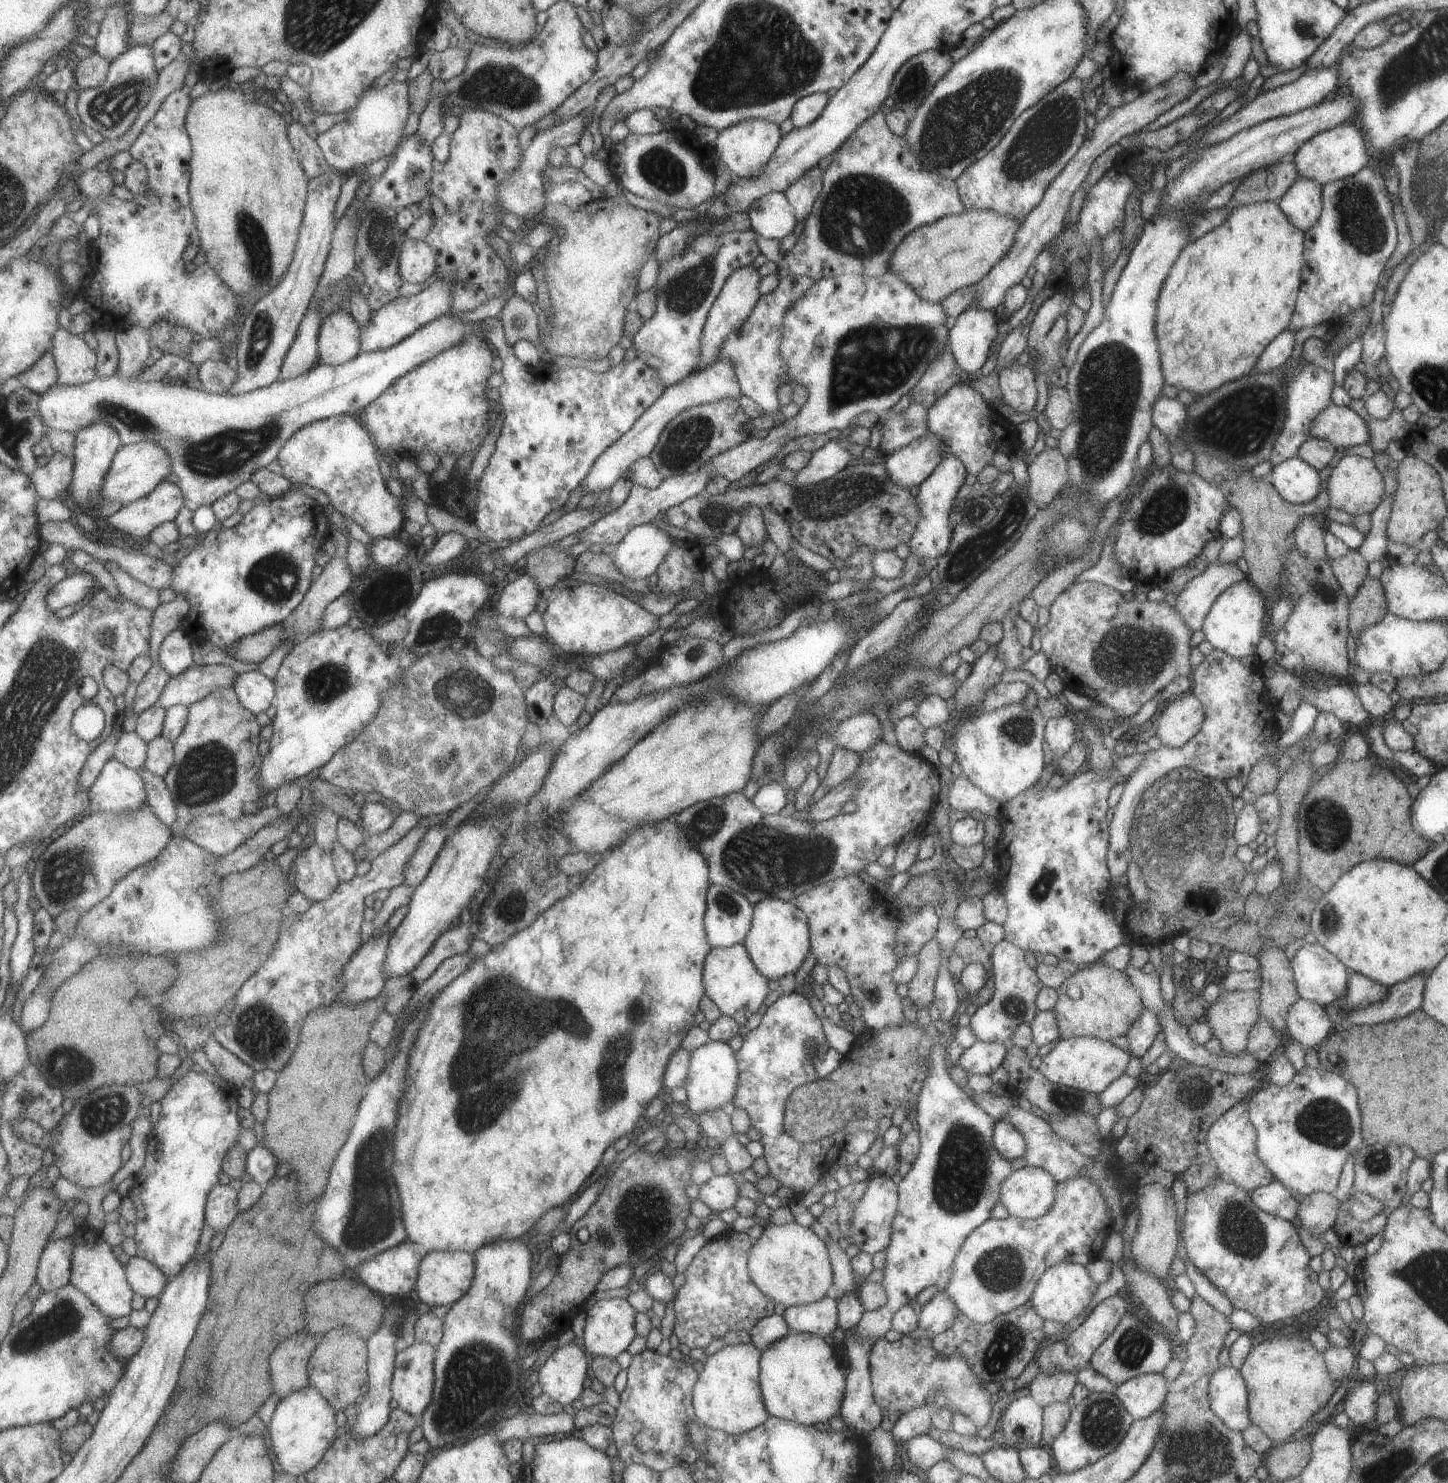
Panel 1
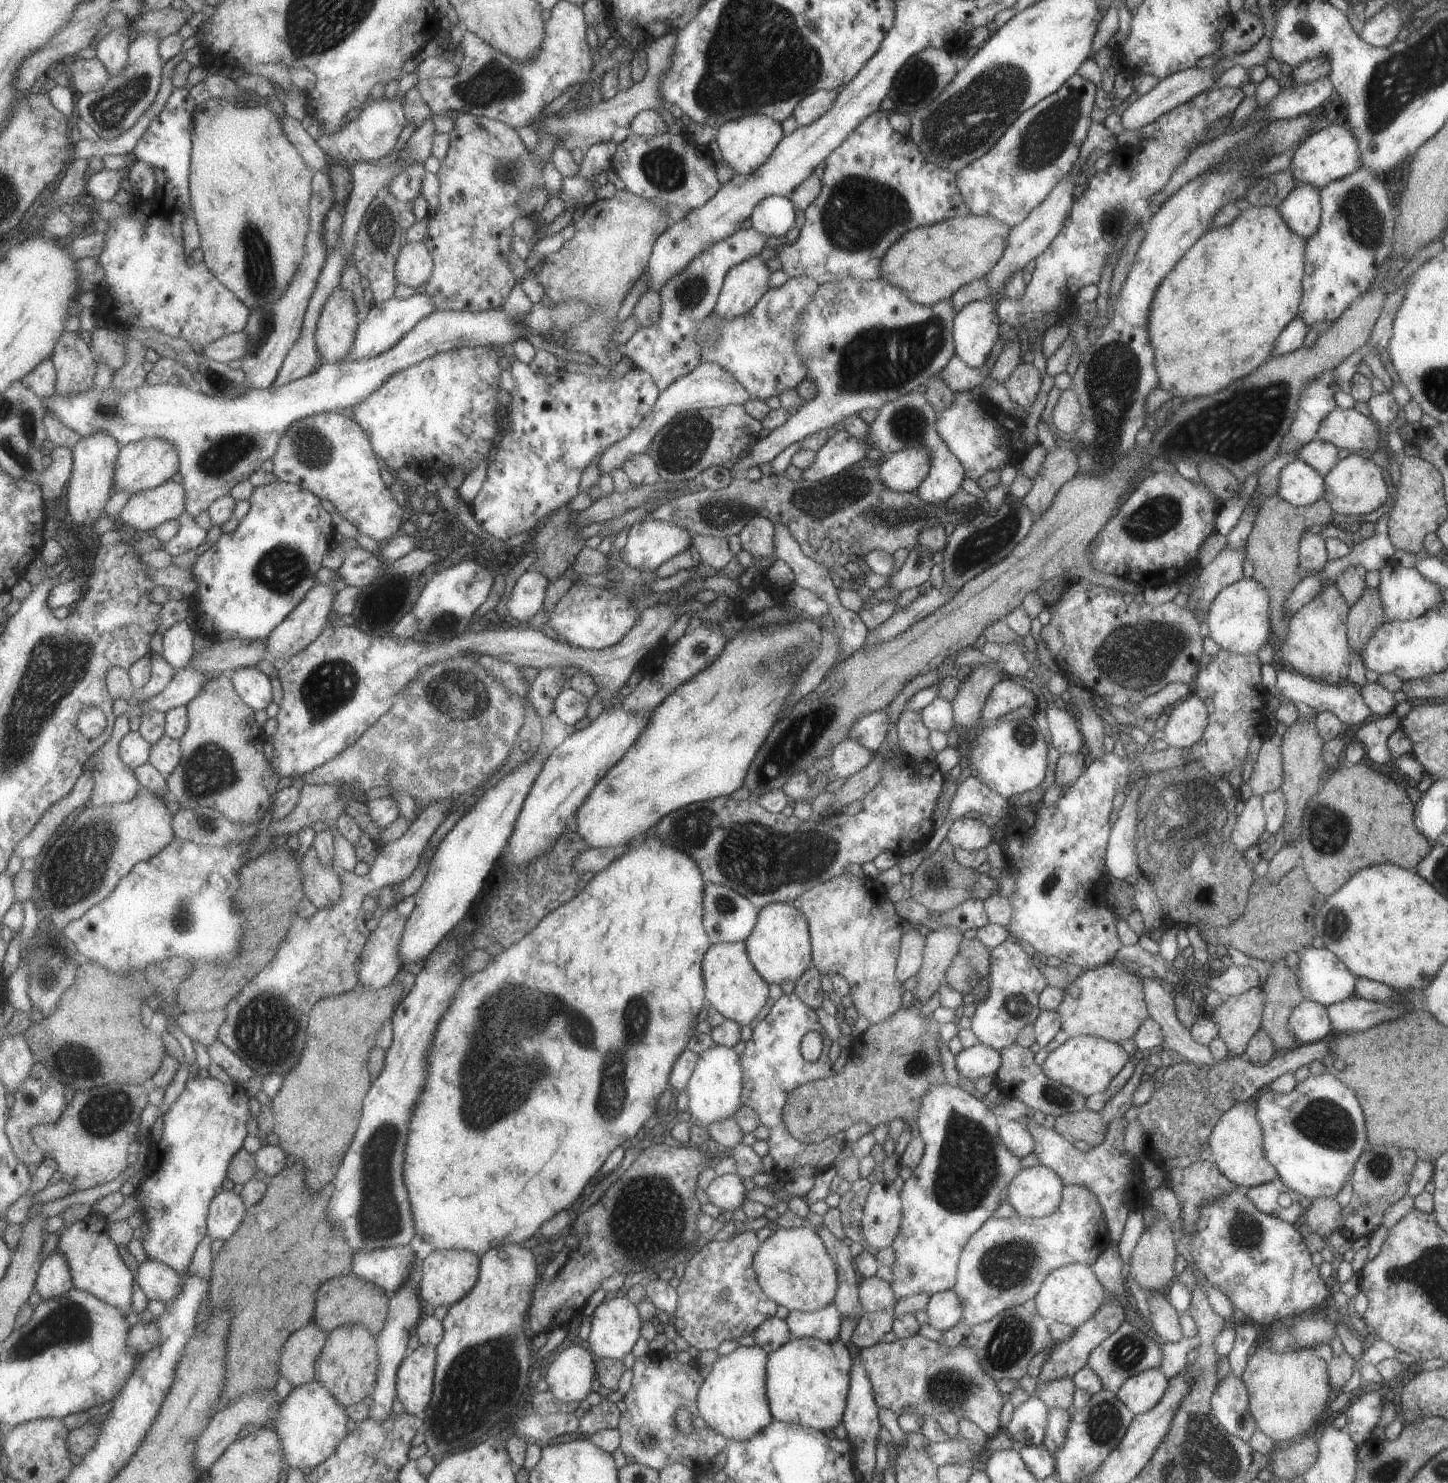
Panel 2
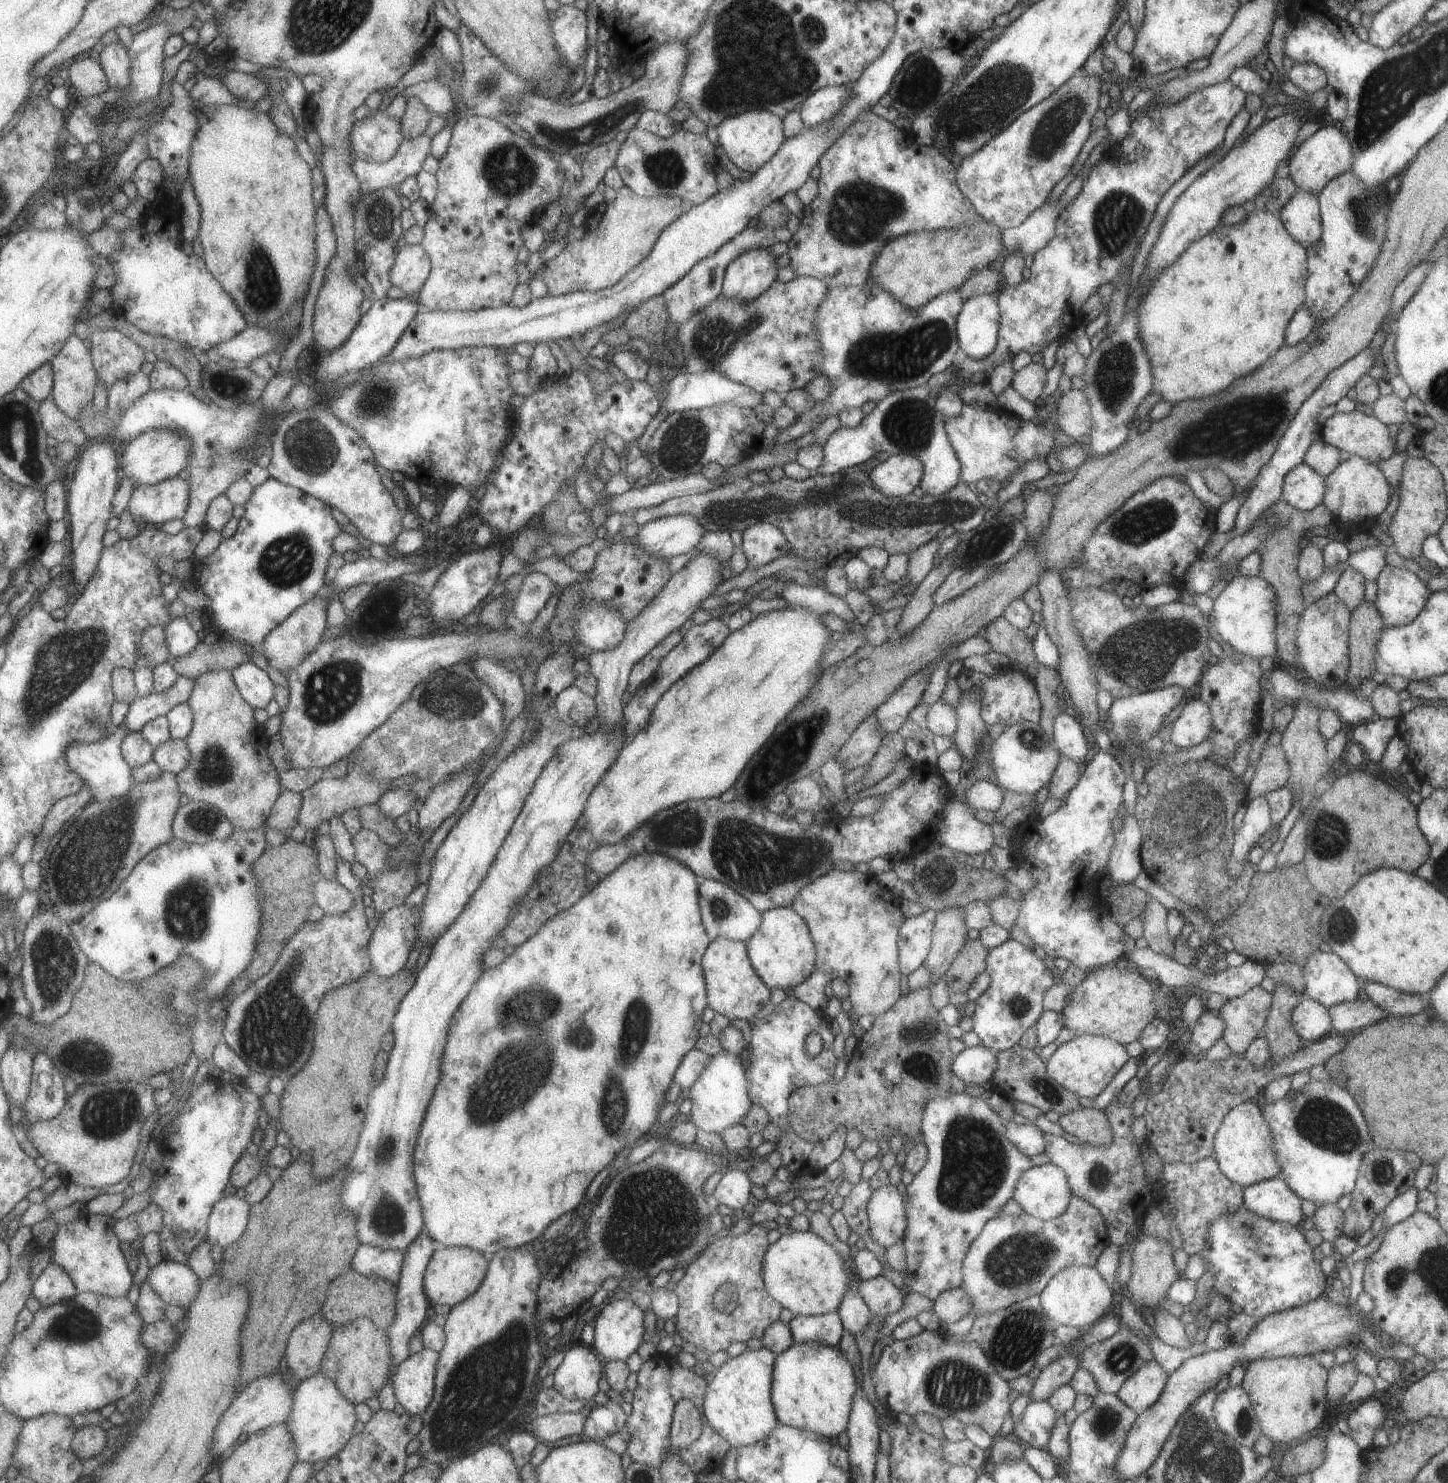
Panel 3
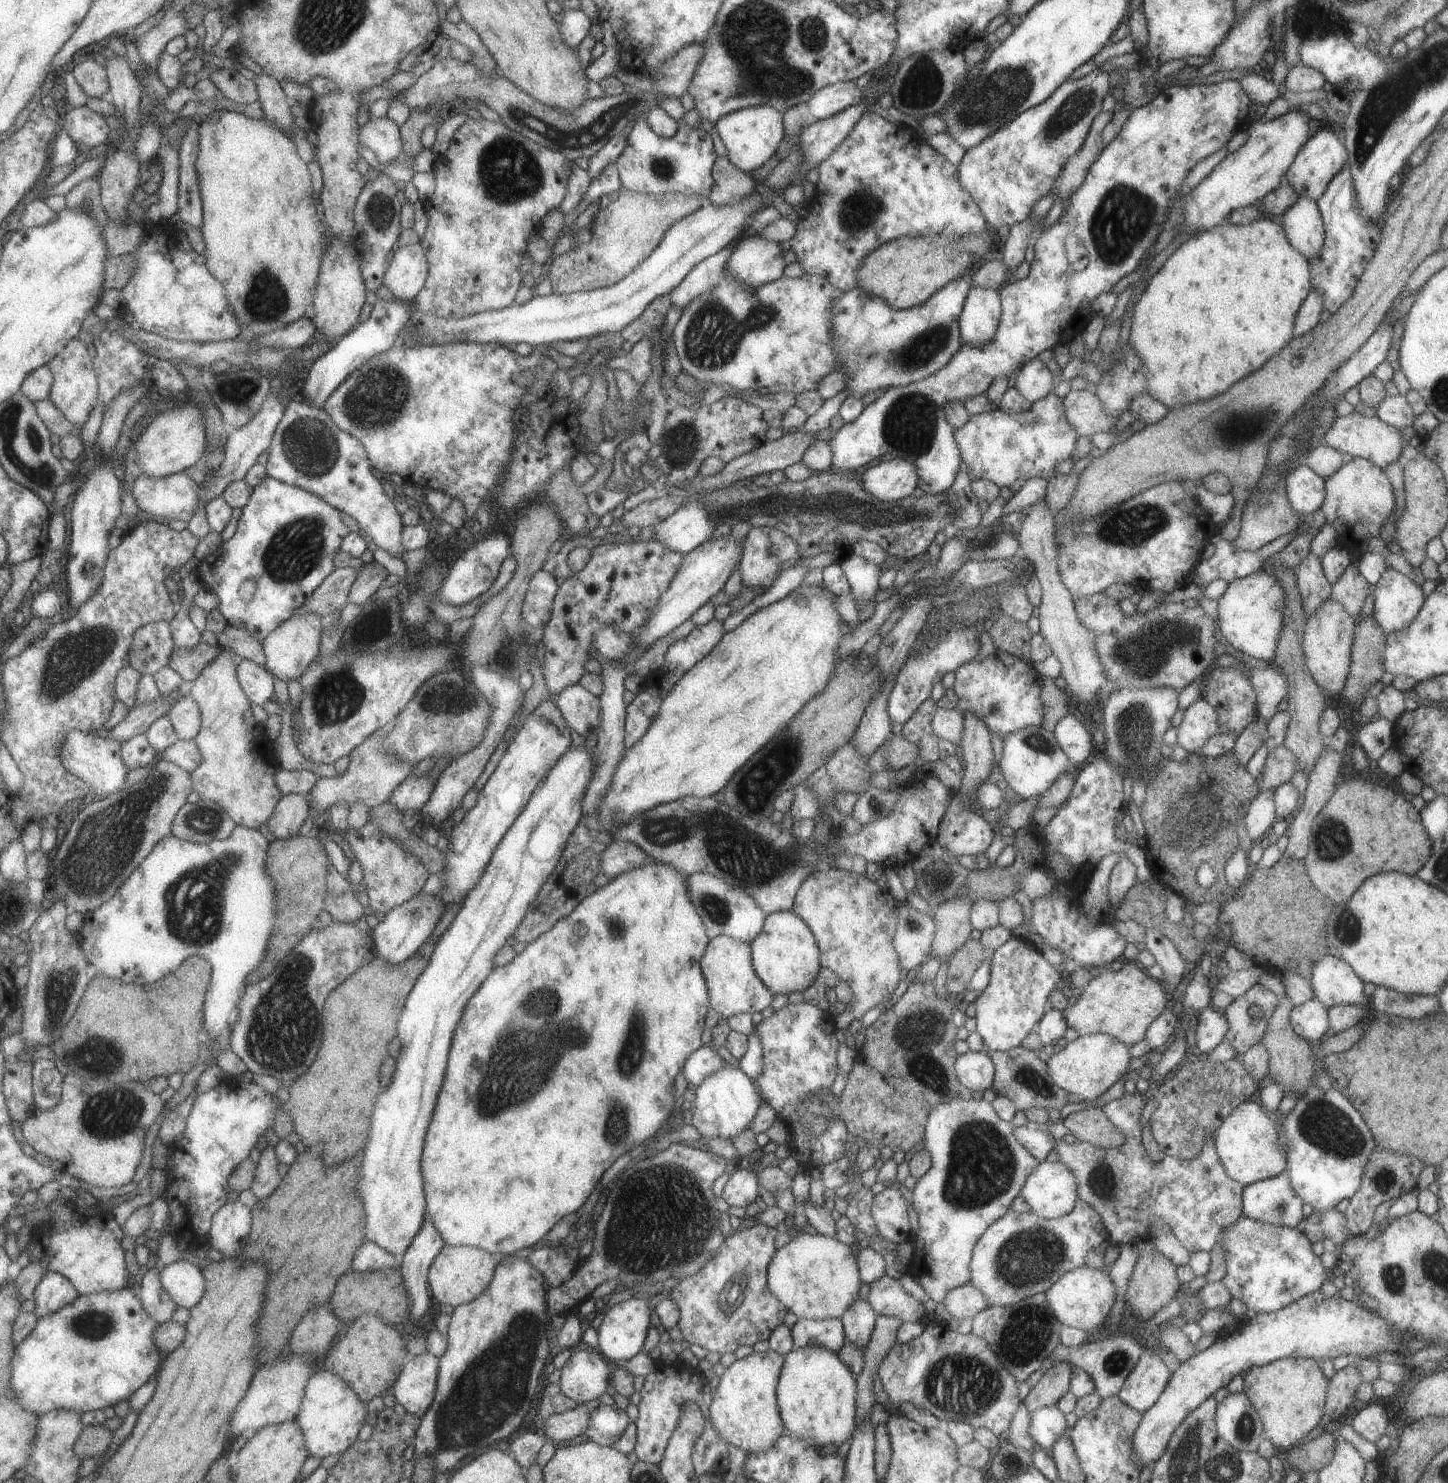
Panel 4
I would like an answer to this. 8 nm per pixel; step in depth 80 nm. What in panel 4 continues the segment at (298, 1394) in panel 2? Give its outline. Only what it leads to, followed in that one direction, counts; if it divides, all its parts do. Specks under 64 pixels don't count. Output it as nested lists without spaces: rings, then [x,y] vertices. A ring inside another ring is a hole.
[[[321,1370],[308,1382],[305,1400],[297,1420],[304,1430],[310,1456],[331,1456],[349,1450],[359,1438],[361,1428],[367,1424],[367,1402],[348,1382],[334,1372]]]

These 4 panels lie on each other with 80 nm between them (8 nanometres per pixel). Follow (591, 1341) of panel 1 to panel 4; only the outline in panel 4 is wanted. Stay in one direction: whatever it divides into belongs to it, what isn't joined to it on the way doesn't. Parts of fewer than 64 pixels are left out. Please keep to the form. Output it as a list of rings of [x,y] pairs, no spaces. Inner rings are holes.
[[[665,1292],[653,1293],[648,1299],[630,1298],[625,1301],[620,1301],[617,1304],[609,1307],[605,1312],[596,1335],[598,1336],[597,1350],[609,1358],[609,1360],[627,1360],[635,1356],[642,1350],[642,1344],[647,1336],[648,1328],[651,1322],[651,1311],[654,1306],[661,1302],[661,1299],[667,1297]]]

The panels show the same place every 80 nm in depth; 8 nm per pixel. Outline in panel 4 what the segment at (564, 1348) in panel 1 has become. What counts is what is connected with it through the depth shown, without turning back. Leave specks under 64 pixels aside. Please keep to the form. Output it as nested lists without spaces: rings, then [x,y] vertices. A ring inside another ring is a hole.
[[[577,1348],[560,1368],[558,1385],[568,1399],[586,1403],[605,1392],[611,1374],[609,1364],[598,1350]]]

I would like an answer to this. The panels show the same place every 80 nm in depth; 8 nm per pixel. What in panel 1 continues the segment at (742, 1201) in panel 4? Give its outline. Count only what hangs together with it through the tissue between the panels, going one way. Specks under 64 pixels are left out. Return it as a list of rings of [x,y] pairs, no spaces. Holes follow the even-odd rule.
[[[729,1173],[709,1178],[698,1187],[697,1199],[715,1212],[732,1208],[737,1196],[740,1196],[739,1188]]]

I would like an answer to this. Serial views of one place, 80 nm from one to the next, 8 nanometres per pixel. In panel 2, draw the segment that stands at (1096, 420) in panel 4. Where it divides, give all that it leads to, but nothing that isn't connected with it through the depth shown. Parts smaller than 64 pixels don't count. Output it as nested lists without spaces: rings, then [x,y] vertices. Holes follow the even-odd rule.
[[[1063,389],[1052,409],[1052,424],[1057,431],[1074,433],[1082,423],[1082,410],[1075,391]]]

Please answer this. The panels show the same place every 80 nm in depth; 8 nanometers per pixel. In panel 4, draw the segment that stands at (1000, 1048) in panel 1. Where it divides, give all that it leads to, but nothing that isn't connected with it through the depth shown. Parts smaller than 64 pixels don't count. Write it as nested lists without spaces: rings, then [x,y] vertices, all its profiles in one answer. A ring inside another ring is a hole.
[[[985,1049],[957,1055],[954,1069],[960,1084],[970,1091],[992,1088],[994,1066]]]

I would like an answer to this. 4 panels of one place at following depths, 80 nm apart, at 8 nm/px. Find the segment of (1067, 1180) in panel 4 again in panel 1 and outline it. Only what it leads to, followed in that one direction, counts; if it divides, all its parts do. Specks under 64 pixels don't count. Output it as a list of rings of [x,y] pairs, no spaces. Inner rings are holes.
[[[1039,1168],[1013,1170],[999,1186],[999,1201],[1009,1216],[1019,1220],[1043,1216],[1055,1198],[1055,1180]]]

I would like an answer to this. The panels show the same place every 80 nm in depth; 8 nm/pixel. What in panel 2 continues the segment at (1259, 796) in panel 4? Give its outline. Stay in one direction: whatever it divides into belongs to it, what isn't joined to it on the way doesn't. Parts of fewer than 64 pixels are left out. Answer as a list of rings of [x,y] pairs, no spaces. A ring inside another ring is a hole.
[[[1252,795],[1244,802],[1244,805],[1239,816],[1236,816],[1236,822],[1230,835],[1230,840],[1239,853],[1253,847],[1259,840],[1259,836],[1263,834],[1265,827],[1265,816],[1259,797]]]

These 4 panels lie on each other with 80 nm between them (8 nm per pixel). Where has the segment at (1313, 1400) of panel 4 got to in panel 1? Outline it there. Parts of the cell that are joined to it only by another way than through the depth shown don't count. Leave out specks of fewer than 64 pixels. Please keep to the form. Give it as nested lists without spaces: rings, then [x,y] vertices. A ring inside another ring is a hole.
[[[1296,1334],[1276,1335],[1267,1339],[1257,1337],[1238,1372],[1247,1388],[1250,1422],[1257,1426],[1273,1445],[1290,1441],[1300,1429],[1303,1429],[1311,1416],[1327,1405],[1338,1385],[1331,1378],[1323,1355],[1313,1348],[1309,1340]]]

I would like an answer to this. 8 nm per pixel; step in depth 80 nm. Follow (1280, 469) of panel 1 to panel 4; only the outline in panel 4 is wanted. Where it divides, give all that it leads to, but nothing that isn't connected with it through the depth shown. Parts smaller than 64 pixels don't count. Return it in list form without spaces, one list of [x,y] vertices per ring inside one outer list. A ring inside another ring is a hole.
[[[1307,465],[1293,467],[1284,481],[1288,504],[1297,514],[1311,514],[1320,508],[1325,496],[1324,478]]]

